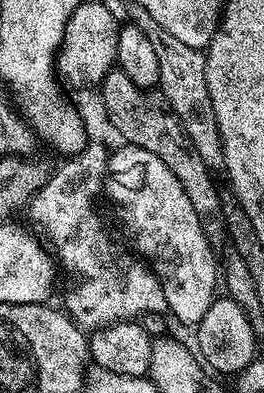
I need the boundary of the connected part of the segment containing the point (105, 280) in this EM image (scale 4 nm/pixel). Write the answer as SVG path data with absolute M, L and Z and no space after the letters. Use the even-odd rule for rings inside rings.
M87 144L51 172L28 206L37 236L52 250L61 272L63 269L74 280L74 286L66 293L65 312L86 331L103 329L117 321L133 321L144 313L167 312L164 287L157 273L141 256L117 245L94 210L94 200L104 193L107 160L108 149Z

